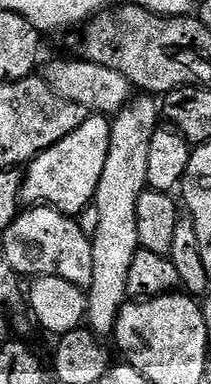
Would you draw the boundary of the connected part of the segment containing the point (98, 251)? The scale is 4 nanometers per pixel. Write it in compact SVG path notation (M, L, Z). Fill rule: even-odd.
M137 95L115 114L109 126L111 143L103 175L99 175L95 198L95 206L99 209L99 227L91 239L95 271L91 271L91 283L87 290L87 325L101 339L105 339L105 336L108 338L114 332L117 316L129 297L127 275L131 271L131 259L135 259L139 248L139 223L135 223L135 207L147 188L147 155L151 148L151 135L155 135L162 117L156 96Z

